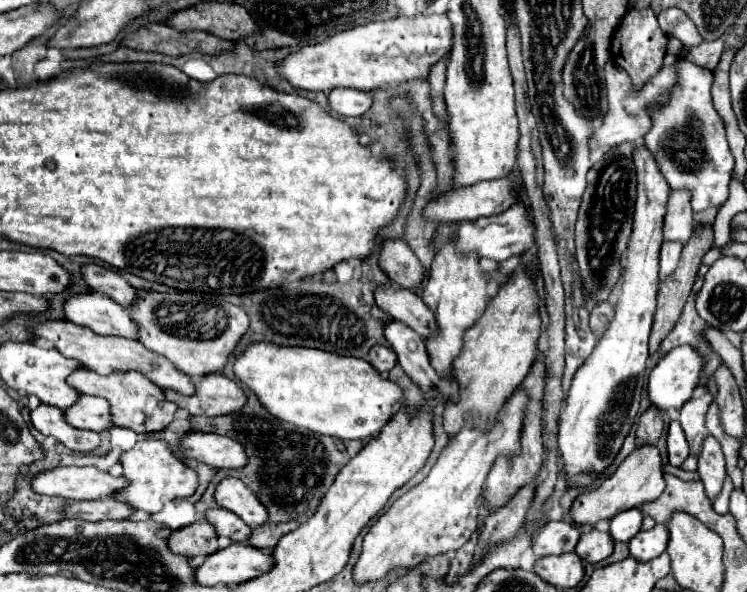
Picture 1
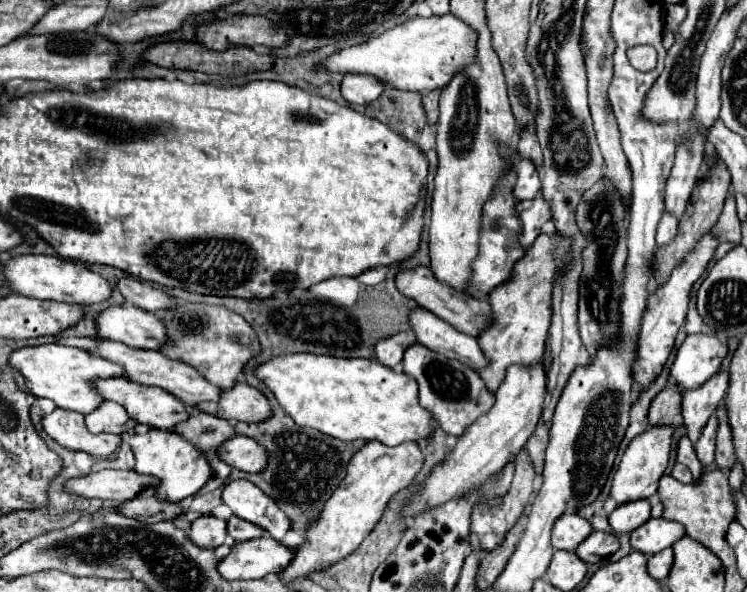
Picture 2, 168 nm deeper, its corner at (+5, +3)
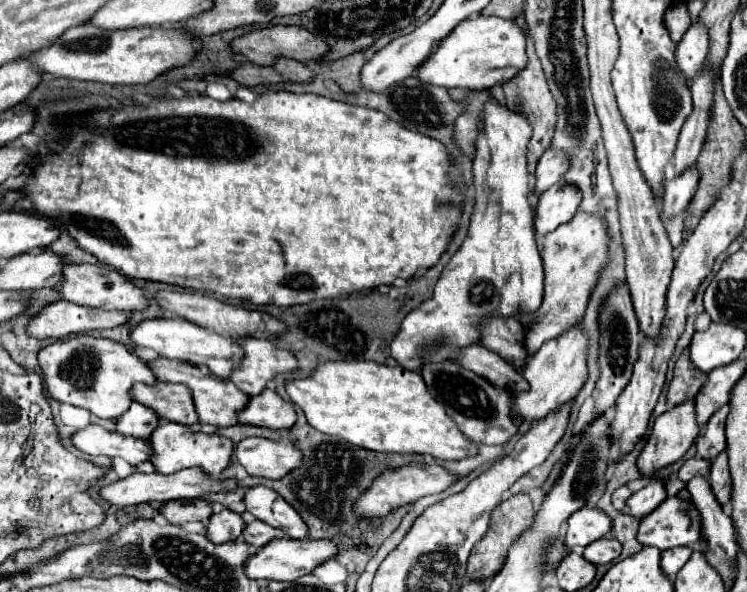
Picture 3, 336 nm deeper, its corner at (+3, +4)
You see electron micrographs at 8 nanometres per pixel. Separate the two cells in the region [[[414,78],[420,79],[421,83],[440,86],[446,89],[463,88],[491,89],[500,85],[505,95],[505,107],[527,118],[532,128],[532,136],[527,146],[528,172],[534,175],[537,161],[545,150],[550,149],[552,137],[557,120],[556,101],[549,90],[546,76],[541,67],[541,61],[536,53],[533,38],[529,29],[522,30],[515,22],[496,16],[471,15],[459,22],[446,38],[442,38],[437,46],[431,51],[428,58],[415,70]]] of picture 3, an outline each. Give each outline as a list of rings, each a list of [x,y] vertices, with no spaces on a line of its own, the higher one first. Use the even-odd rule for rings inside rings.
[[[471,15],[459,22],[446,38],[442,38],[437,46],[431,51],[428,58],[415,70],[414,78],[420,79],[421,83],[440,86],[446,89],[463,88],[491,89],[505,81],[516,77],[520,70],[527,64],[526,37],[515,20],[498,18],[496,16]]]
[[[524,29],[522,32],[524,32],[526,37],[527,64],[524,66],[524,69],[520,70],[520,73],[516,74],[516,77],[503,82],[500,86],[503,88],[503,94],[505,95],[505,107],[525,116],[528,122],[530,122],[532,136],[527,146],[527,160],[528,172],[533,176],[537,161],[545,153],[545,150],[550,149],[557,120],[557,111],[556,101],[549,90],[545,73],[541,67],[541,61],[539,61],[536,53],[533,38],[529,29]]]

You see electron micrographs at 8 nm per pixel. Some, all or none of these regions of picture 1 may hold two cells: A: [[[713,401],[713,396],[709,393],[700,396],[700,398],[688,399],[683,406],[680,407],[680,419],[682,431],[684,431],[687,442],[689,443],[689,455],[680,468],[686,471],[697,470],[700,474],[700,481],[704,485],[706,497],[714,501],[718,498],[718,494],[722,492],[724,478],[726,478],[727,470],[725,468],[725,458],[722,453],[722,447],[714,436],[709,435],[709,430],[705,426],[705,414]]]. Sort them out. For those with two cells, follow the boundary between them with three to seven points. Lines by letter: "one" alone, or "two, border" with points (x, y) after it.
A: two, border (708, 434), (703, 439), (698, 452), (697, 469)

